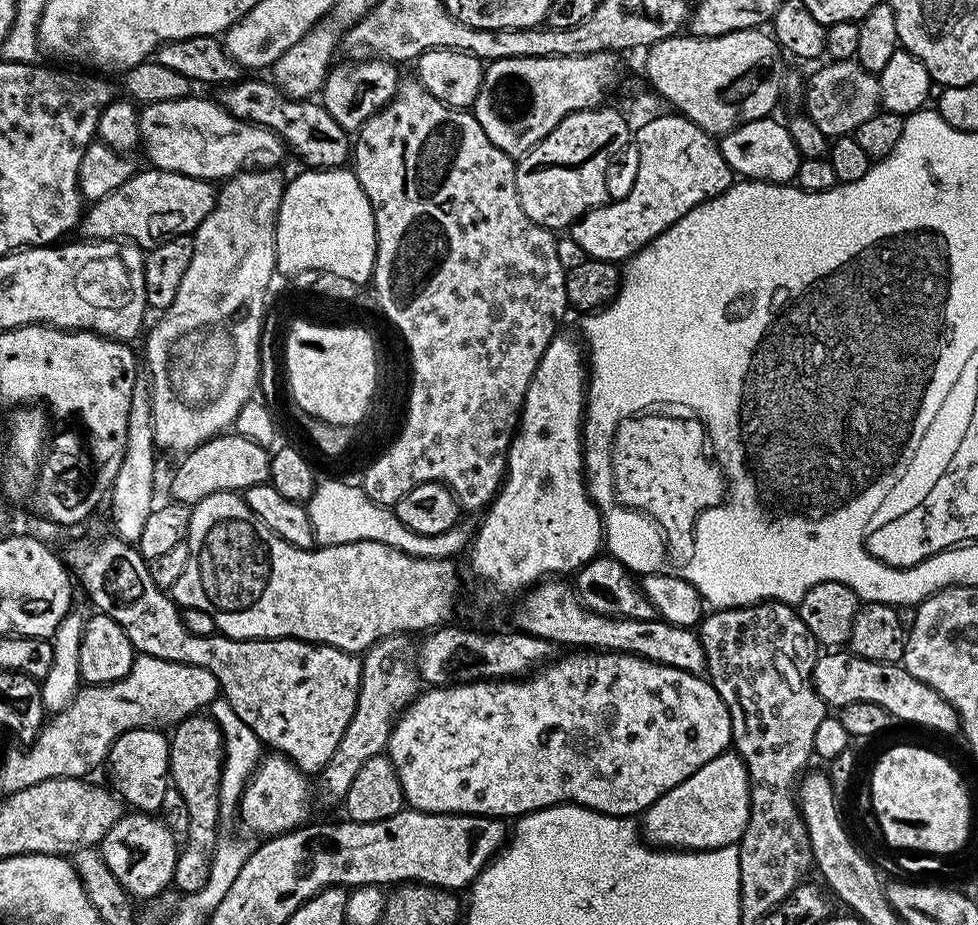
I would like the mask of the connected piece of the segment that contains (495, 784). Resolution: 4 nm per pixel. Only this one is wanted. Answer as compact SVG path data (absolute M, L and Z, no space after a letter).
M572 650L569 653L569 656L561 655L555 662L533 671L527 678L471 680L468 684L453 682L447 686L432 686L421 691L420 695L397 715L386 749L386 755L394 762L394 770L398 770L398 782L402 782L405 805L418 812L434 814L457 812L460 816L519 818L555 804L580 804L607 816L632 818L643 814L655 800L662 798L662 794L674 790L678 782L686 782L686 778L690 778L694 770L702 770L706 762L729 751L732 743L730 710L726 710L726 702L722 702L712 681L703 675L678 670L674 666L655 664L643 660L641 656L631 656L625 652Z

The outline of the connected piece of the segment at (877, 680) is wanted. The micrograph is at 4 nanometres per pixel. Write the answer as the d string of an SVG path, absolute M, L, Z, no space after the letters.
M828 650L817 659L812 671L812 685L825 705L839 710L850 706L850 702L874 702L882 706L893 721L917 724L920 728L933 728L936 732L960 732L960 715L926 682L918 682L914 674L904 668L903 663L883 664L858 658L851 650Z

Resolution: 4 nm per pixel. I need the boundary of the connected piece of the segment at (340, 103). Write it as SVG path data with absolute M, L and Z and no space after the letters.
M379 58L344 63L348 64L337 63L329 67L324 87L318 93L318 100L329 112L330 117L342 126L342 130L356 134L369 118L378 114L378 110L382 110L392 101L400 85L402 73L396 69L399 67L395 63Z

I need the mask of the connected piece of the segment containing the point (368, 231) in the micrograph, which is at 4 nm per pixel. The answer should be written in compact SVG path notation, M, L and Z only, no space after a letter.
M343 166L301 172L301 176L285 183L280 213L276 219L277 273L281 277L295 278L306 270L322 270L330 274L342 274L342 278L350 278L350 282L355 284L367 285L371 281L376 261L376 223L355 171Z

